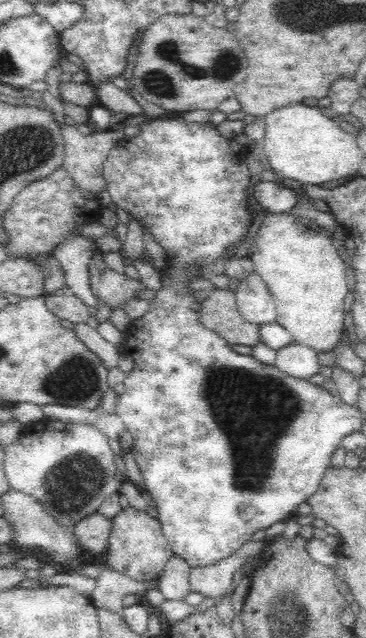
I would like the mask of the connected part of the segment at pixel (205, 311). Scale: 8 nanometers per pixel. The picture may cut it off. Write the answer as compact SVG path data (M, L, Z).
M229 287L216 288L212 295L201 299L198 315L204 328L214 331L230 345L260 343L260 325L248 323L240 315L234 292Z

